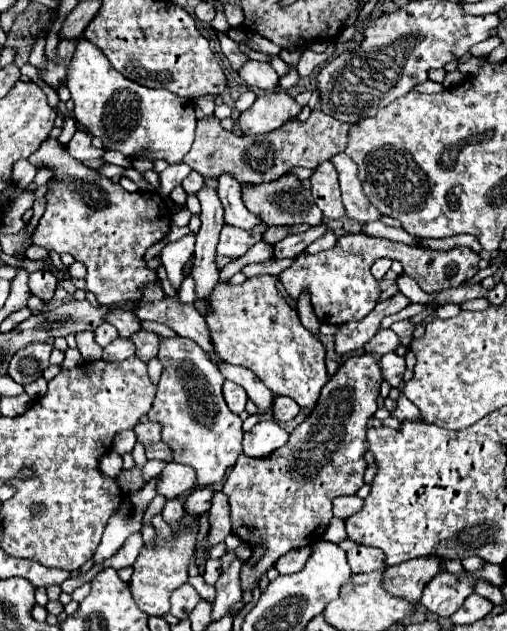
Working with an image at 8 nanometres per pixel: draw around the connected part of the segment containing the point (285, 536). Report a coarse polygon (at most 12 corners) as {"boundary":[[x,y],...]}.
{"boundary":[[348,357],[270,459],[238,457],[232,531],[268,543],[242,589],[320,541],[364,485],[382,381]]}

